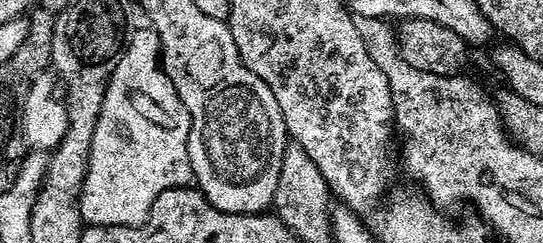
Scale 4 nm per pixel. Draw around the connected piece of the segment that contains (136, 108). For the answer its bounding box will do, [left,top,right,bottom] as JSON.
[79,27,195,227]

